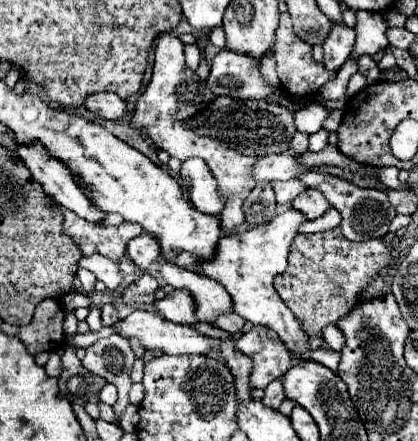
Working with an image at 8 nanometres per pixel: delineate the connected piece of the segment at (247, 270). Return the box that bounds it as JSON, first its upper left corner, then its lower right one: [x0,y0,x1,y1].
[176,209,340,373]

